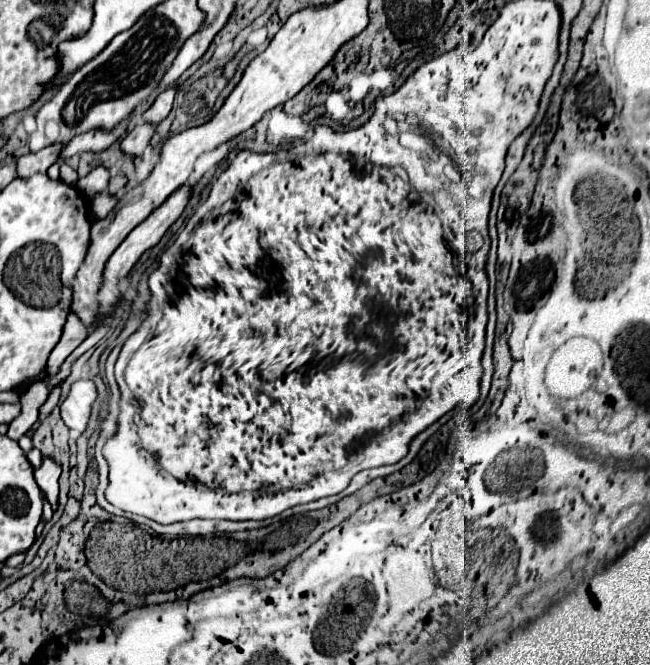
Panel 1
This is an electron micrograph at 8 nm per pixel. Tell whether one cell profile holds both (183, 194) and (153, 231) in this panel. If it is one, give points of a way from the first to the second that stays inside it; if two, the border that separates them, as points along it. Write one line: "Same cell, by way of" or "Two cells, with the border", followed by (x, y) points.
Same cell, by way of (153, 228)

